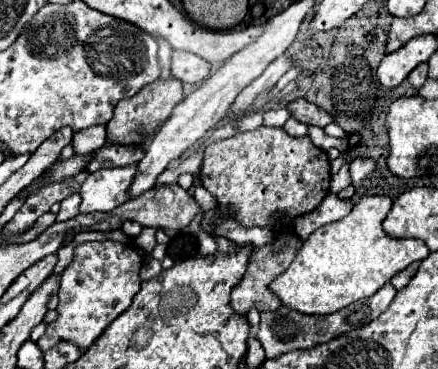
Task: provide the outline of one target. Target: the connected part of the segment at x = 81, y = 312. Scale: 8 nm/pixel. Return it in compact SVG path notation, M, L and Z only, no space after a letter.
M115 240L77 244L73 262L61 272L59 304L55 308L57 320L47 324L45 334L37 340L39 348L45 352L65 340L87 350L105 332L105 328L131 306L133 296L141 288L141 266L143 258L129 244Z

